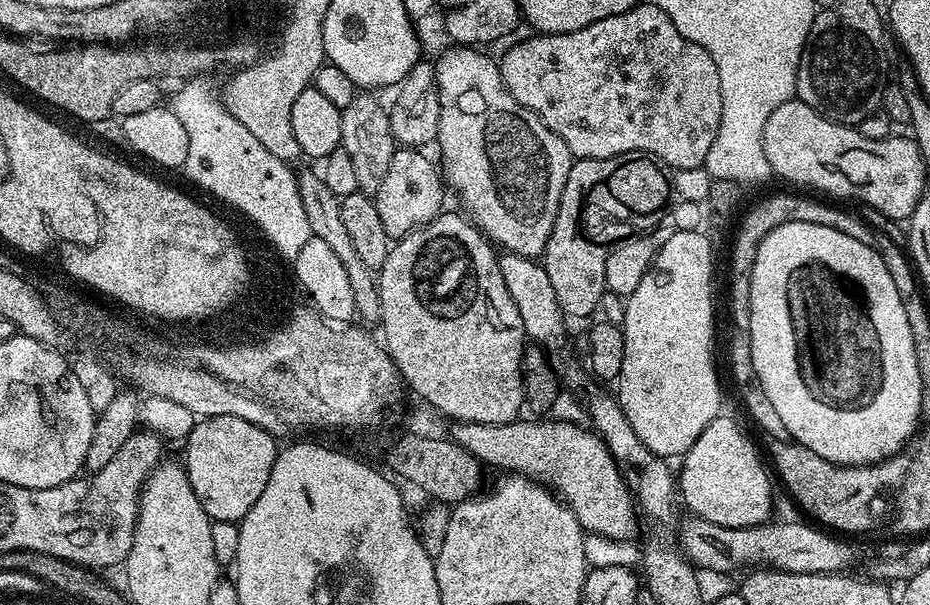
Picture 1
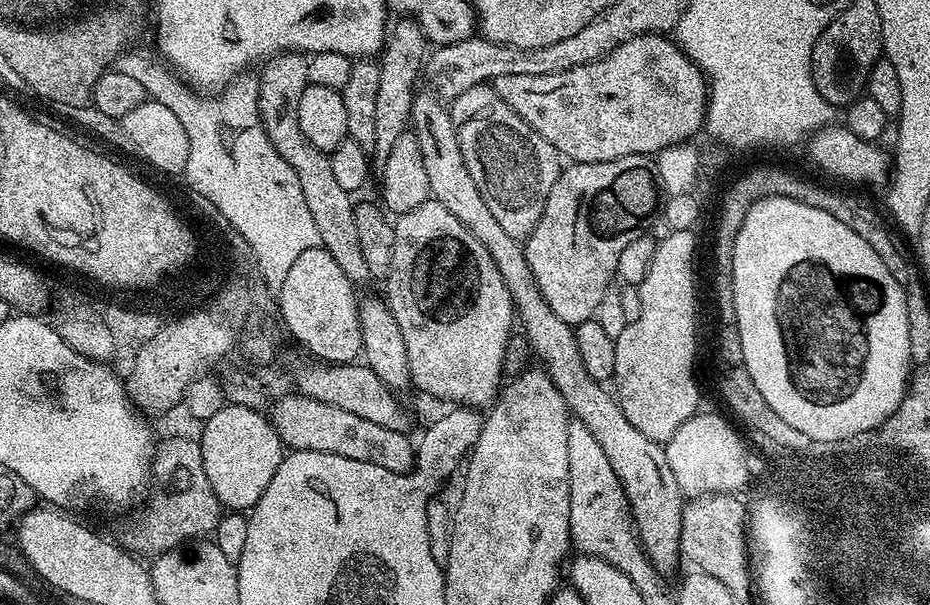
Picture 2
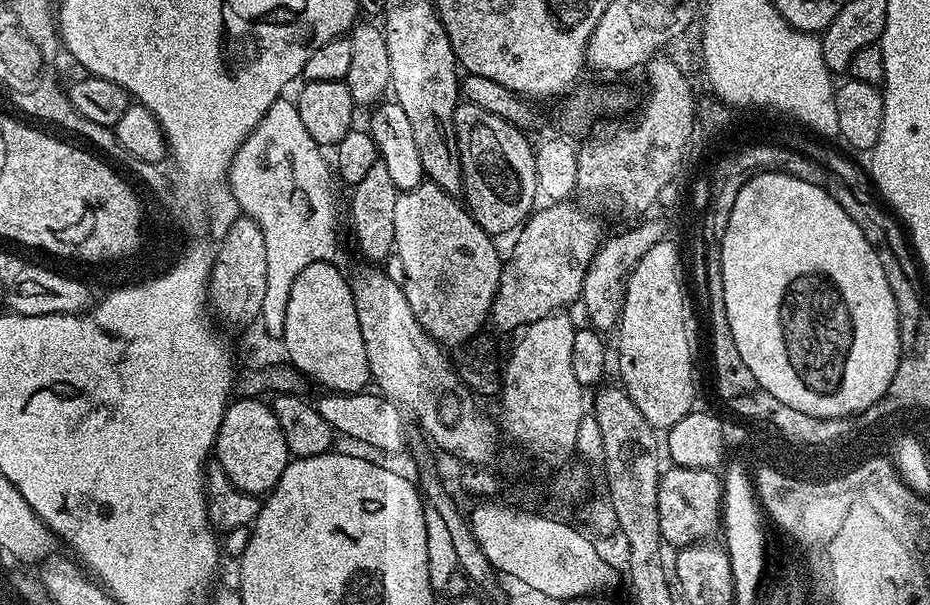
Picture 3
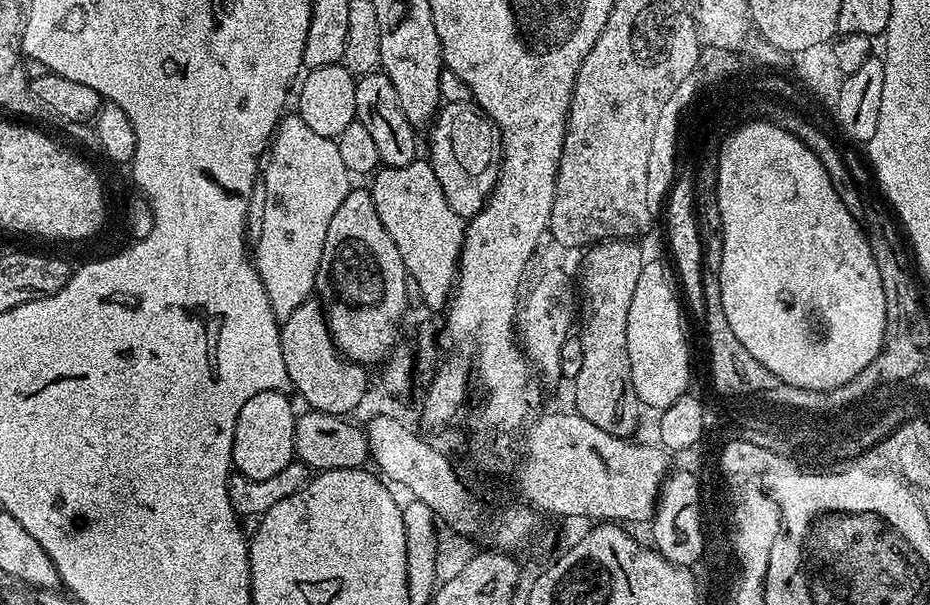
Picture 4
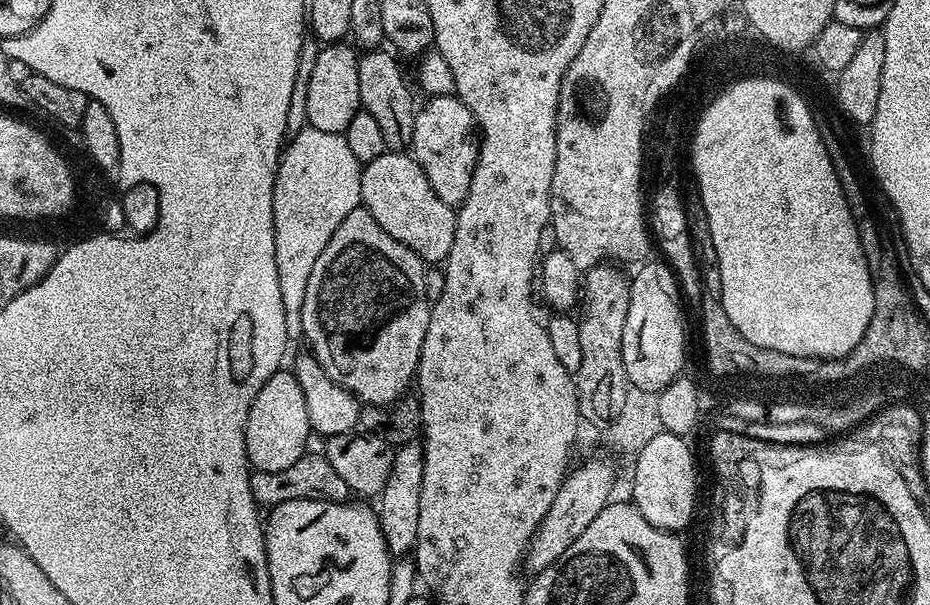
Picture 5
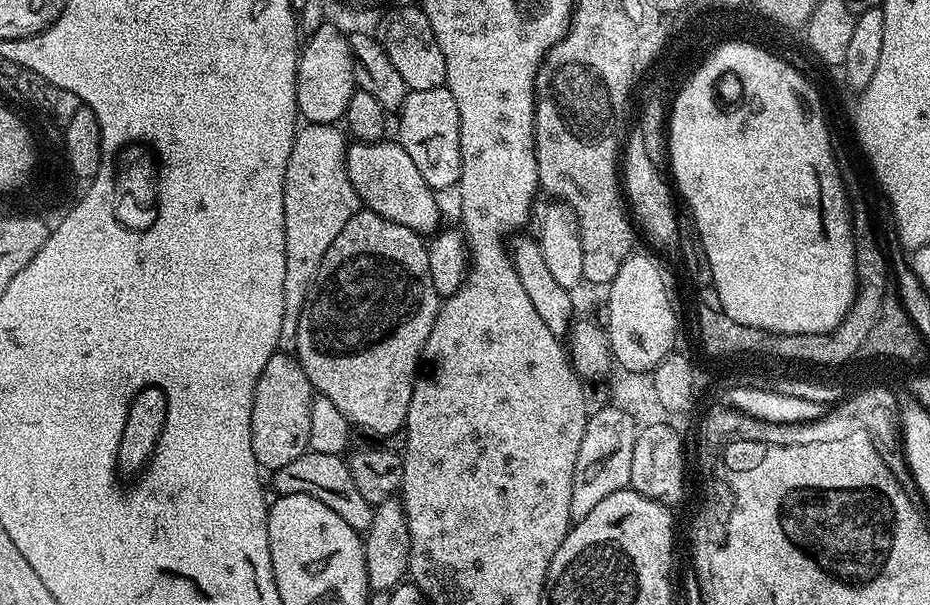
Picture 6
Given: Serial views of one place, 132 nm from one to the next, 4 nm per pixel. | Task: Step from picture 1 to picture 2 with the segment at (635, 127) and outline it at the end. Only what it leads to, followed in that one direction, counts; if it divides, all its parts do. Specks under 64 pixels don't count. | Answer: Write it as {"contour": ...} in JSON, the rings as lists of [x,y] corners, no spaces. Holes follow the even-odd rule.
{"contour":[[[643,32],[641,36],[635,36],[626,42],[622,42],[613,52],[608,52],[602,58],[598,58],[589,64],[574,66],[570,70],[558,74],[510,74],[506,78],[495,80],[494,87],[496,93],[502,98],[502,102],[506,102],[506,106],[510,106],[510,110],[514,110],[514,114],[518,114],[518,118],[525,120],[535,132],[542,134],[542,138],[546,138],[546,142],[553,144],[561,157],[567,158],[569,161],[577,164],[593,164],[594,162],[610,162],[623,156],[651,157],[664,148],[669,148],[671,144],[682,144],[691,141],[693,139],[692,135],[699,128],[701,131],[705,127],[708,101],[710,99],[710,85],[704,73],[700,71],[698,65],[690,59],[687,52],[680,47],[675,39],[668,39],[672,38],[664,34]]]}

